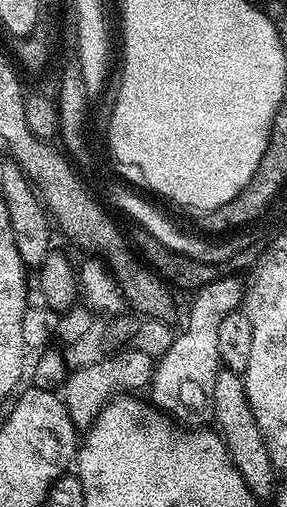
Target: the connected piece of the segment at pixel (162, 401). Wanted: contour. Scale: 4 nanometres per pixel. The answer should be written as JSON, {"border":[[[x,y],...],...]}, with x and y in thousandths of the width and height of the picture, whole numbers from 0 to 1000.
{"border":[[[787,538],[763,554],[697,566],[669,584],[672,600],[659,606],[645,647],[599,663],[582,696],[544,710],[516,785],[530,801],[620,836],[697,836],[686,832],[711,822],[714,811],[721,819],[732,809],[756,734],[777,724],[763,696],[763,641],[791,617],[843,604],[861,582],[857,560],[826,550],[836,548],[822,540]]]}

